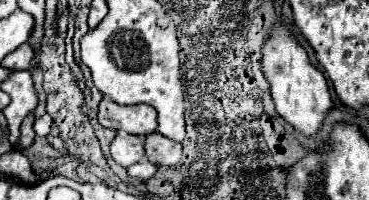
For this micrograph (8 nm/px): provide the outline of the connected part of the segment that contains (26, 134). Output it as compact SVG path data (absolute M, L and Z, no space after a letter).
M30 113L25 117L21 124L21 135L19 135L19 143L17 143L17 149L19 151L23 151L25 147L31 147L33 145L33 141L35 141L35 131L33 131L33 125L35 121L35 116L33 113Z

